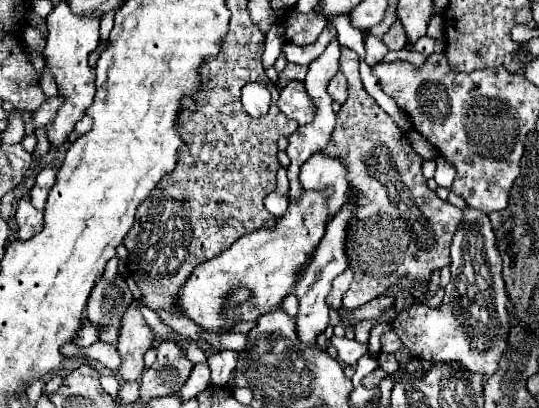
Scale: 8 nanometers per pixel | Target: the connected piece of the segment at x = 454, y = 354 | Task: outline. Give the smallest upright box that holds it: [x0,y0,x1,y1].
[392,205,510,377]

